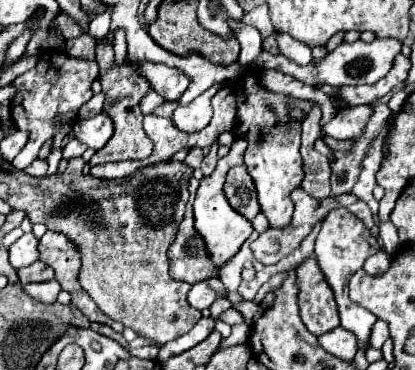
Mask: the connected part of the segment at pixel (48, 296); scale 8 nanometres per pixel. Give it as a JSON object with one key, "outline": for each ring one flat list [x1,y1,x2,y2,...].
{"outline":[[53,279,47,283,27,283,27,285,23,285,23,289,27,295,31,295,33,299,37,299,41,303,55,303,57,293,61,291,61,285]]}

